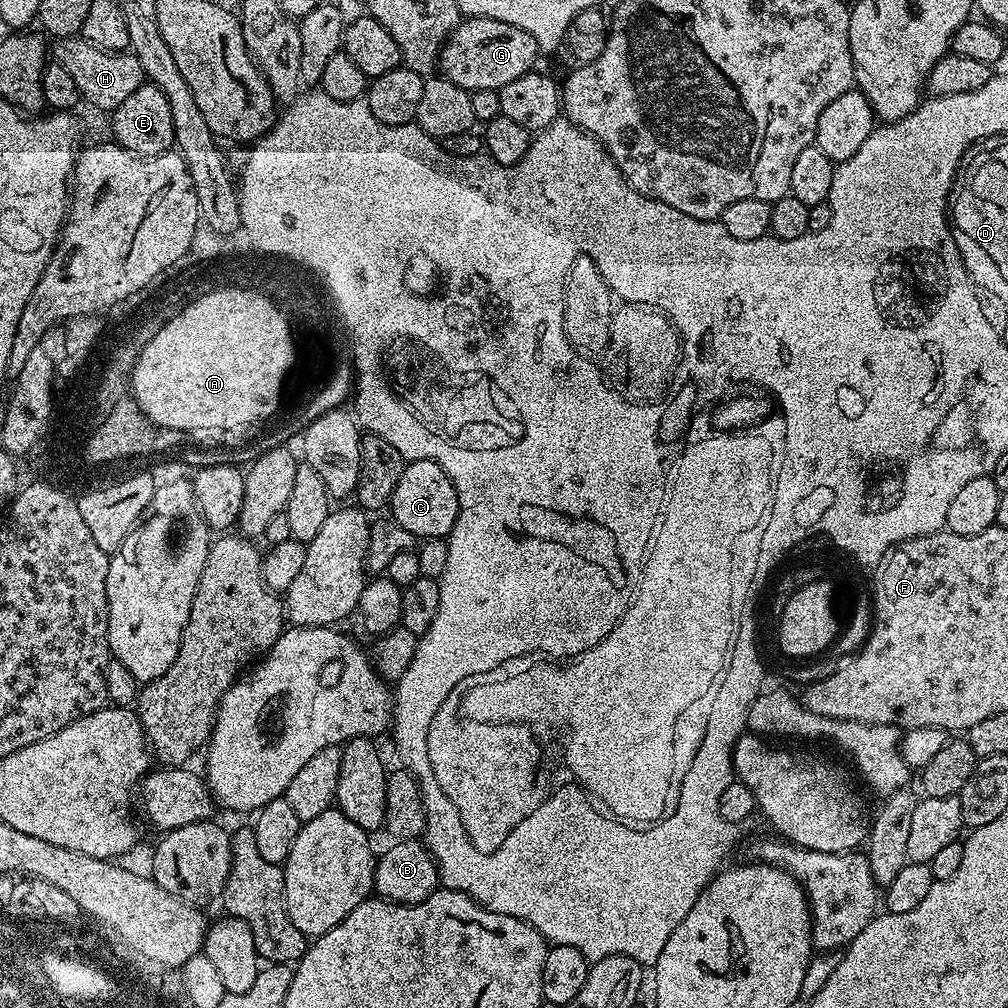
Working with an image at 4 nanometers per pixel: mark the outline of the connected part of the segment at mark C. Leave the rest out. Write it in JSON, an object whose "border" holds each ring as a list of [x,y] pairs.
{"border":[[[409,460],[402,470],[402,478],[398,478],[398,486],[394,486],[394,494],[390,501],[390,516],[402,530],[410,530],[417,538],[447,538],[452,532],[454,522],[458,518],[458,494],[442,466],[433,460]]]}

